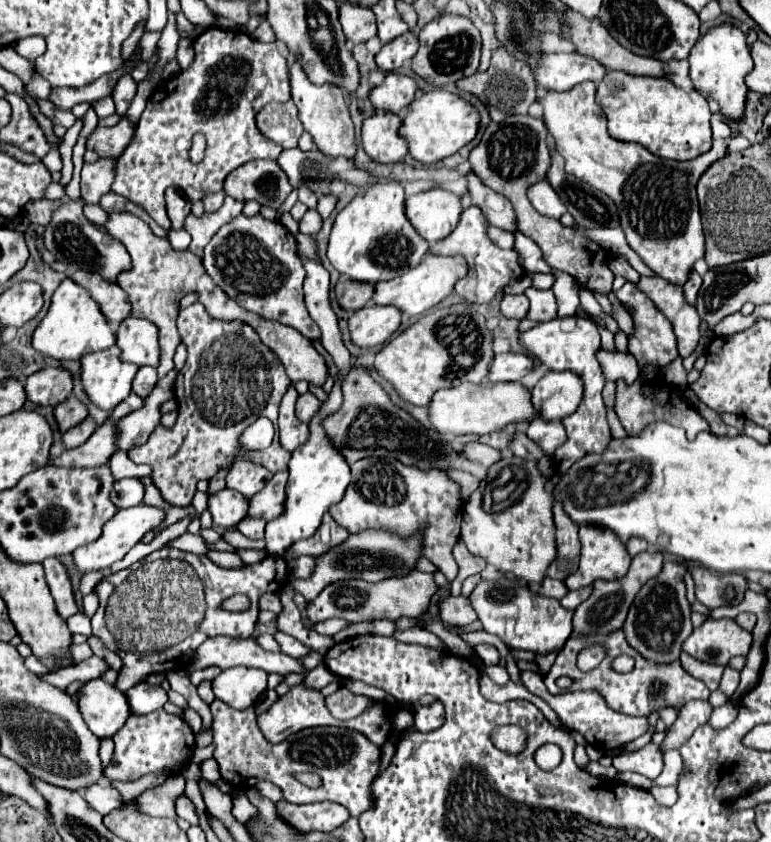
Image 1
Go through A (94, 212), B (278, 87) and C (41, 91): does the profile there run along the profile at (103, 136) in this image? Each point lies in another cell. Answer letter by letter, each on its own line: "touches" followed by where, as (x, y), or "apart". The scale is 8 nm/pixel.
A: apart
B: touches (129, 142)
C: apart

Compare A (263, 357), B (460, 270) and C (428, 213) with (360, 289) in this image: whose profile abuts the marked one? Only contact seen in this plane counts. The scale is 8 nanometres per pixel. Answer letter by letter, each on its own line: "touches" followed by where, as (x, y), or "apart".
A: apart
B: touches (373, 293)
C: apart

